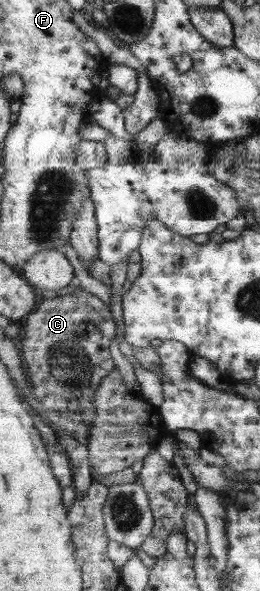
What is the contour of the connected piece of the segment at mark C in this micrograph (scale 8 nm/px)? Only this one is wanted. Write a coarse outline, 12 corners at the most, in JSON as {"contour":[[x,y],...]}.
{"contour":[[80,286],[28,315],[22,353],[92,485],[95,397],[117,367],[110,305]]}

